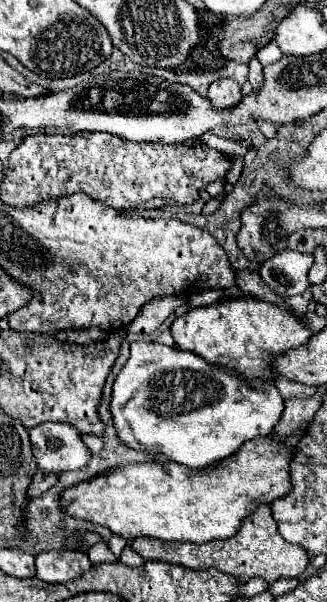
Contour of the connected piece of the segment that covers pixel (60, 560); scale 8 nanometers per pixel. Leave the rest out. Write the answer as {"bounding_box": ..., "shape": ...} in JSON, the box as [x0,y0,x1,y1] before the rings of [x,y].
{"bounding_box":[36,550,92,584],"shape":[[[48,550],[36,556],[36,576],[48,584],[66,584],[92,568],[90,558],[78,550]]]}

